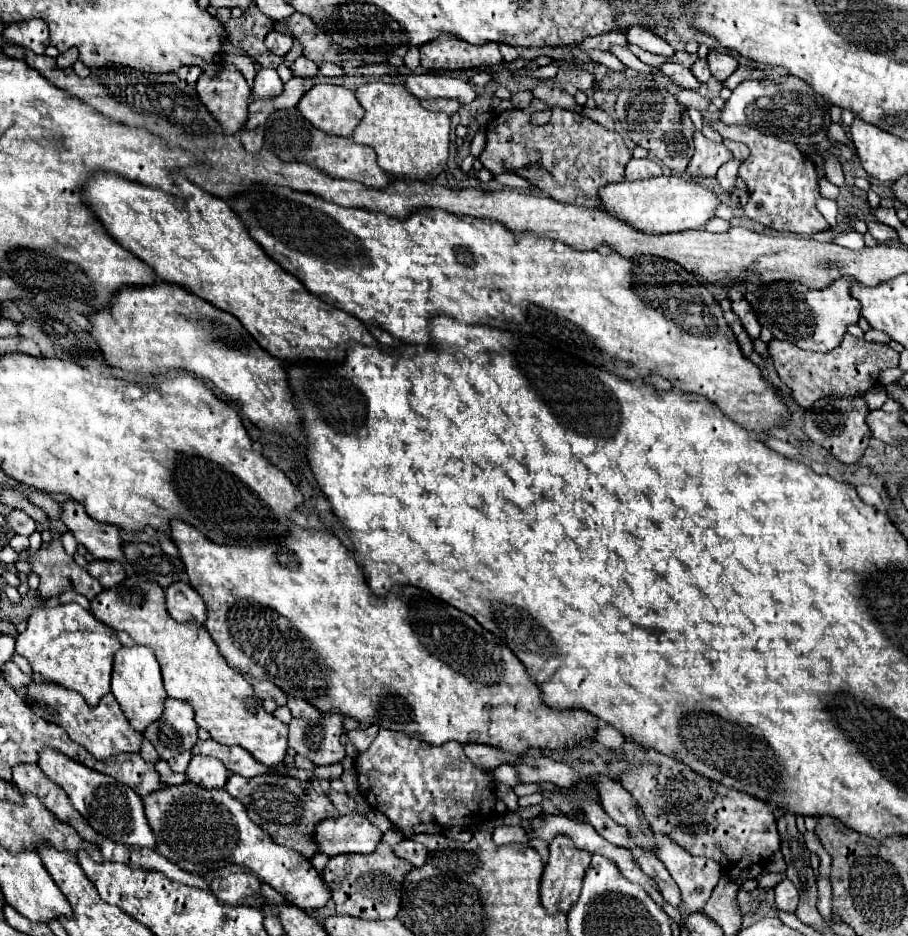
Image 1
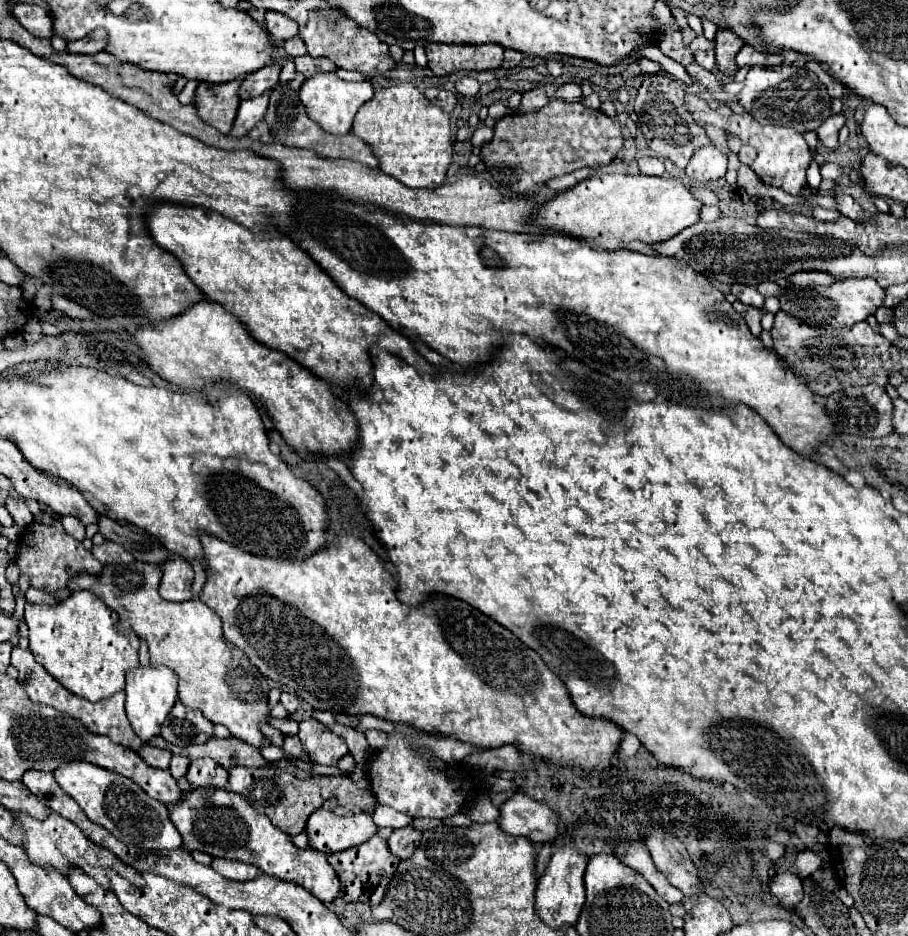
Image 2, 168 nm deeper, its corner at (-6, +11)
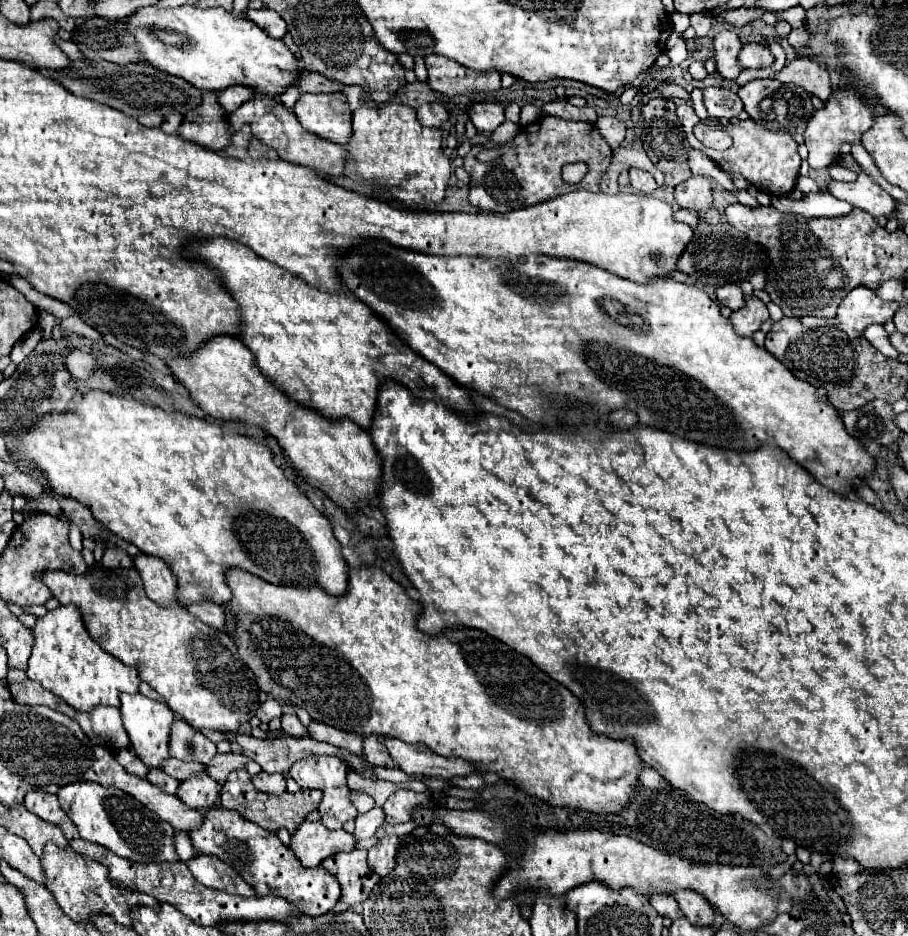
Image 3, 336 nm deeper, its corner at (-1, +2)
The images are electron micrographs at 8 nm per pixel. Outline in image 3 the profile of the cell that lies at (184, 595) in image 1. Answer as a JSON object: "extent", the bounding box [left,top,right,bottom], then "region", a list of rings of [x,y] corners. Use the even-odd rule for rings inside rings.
{"extent":[134,554,178,606],"region":[[[138,554],[134,558],[134,566],[142,576],[146,596],[150,596],[160,606],[172,606],[178,602],[176,600],[178,580],[164,560],[146,556],[146,554]]]}

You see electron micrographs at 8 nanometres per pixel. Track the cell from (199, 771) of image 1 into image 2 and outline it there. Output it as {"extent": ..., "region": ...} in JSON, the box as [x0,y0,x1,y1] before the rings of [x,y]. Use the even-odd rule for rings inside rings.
{"extent":[187,759,227,789],"region":[[[197,759],[189,765],[187,771],[187,781],[191,787],[219,787],[225,789],[227,787],[227,771],[215,763],[213,759]]]}

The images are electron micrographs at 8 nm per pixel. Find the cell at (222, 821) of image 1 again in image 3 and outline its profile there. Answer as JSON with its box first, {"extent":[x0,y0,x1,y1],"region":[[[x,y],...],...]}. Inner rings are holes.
{"extent":[188,806,340,916],"region":[[[212,806],[204,814],[204,822],[198,828],[188,830],[192,846],[198,854],[210,854],[228,862],[252,888],[258,896],[274,894],[286,898],[298,906],[298,910],[306,916],[322,916],[334,908],[340,898],[338,880],[324,872],[324,868],[304,868],[294,852],[284,846],[274,832],[244,820],[238,812],[226,810],[220,806]]]}

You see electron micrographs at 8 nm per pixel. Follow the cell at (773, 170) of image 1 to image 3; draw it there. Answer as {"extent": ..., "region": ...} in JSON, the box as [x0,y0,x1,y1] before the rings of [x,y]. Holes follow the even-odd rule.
{"extent":[676,104,800,196],"region":[[[678,104],[676,108],[676,116],[686,132],[688,142],[692,144],[692,148],[702,150],[706,156],[710,156],[712,160],[716,160],[716,164],[726,170],[726,172],[740,172],[754,188],[758,188],[760,192],[766,192],[770,196],[788,196],[798,180],[798,172],[800,172],[800,156],[798,156],[798,144],[794,142],[794,138],[786,132],[770,132],[764,130],[760,126],[754,124],[754,120],[744,120],[744,122],[732,122],[730,126],[726,126],[724,130],[732,136],[732,146],[724,152],[716,152],[712,148],[706,148],[700,140],[696,140],[694,136],[694,126],[698,124],[698,116],[694,112],[694,108],[690,104]]]}

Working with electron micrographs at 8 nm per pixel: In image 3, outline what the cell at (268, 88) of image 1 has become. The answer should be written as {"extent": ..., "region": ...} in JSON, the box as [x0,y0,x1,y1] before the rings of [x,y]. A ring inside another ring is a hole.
{"extent":[220,86,254,112],"region":[[[230,86],[226,90],[222,90],[220,94],[220,104],[226,112],[234,112],[238,110],[244,102],[252,100],[254,98],[254,88],[250,86]]]}

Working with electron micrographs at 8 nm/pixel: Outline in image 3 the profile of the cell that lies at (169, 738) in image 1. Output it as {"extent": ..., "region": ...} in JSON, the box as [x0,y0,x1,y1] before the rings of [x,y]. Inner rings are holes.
{"extent":[168,720,216,764],"region":[[[174,720],[168,750],[170,750],[170,756],[182,762],[208,764],[216,754],[216,744],[196,728],[186,724],[184,720]]]}

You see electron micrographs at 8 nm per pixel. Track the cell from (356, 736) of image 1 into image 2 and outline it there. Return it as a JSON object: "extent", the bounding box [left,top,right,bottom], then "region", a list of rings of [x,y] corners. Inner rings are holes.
{"extent":[365,731,387,751],"region":[[[365,731],[365,737],[367,737],[367,743],[377,751],[387,743],[387,733],[381,733],[381,731]]]}

